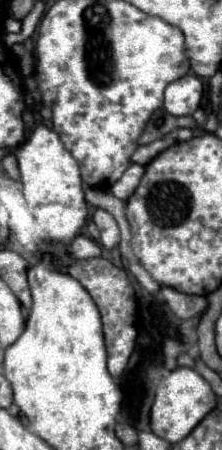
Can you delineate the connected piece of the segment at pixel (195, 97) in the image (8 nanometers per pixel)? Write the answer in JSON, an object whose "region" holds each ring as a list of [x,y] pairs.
{"region":[[[185,75],[177,81],[173,81],[165,89],[165,111],[181,117],[181,115],[193,115],[203,99],[203,83],[197,75]]]}

